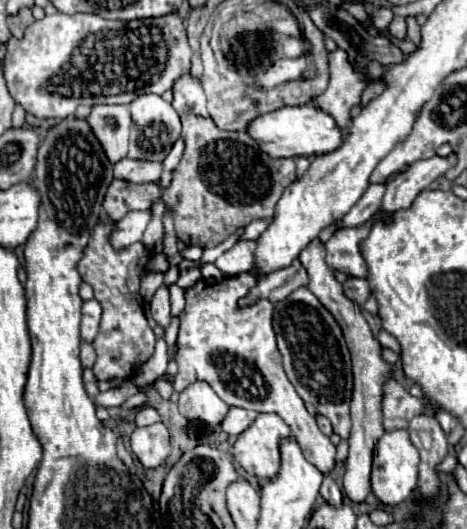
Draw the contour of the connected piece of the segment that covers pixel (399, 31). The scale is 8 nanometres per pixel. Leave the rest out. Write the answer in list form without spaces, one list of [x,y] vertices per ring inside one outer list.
[[[397,17],[389,26],[390,33],[398,39],[404,39],[407,33],[406,20],[403,17]]]

